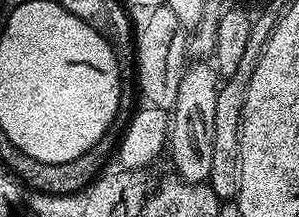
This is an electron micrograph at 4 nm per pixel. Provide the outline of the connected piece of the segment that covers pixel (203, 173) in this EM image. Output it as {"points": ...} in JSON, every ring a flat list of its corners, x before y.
{"points":[[193,63,179,79,179,95,171,110,167,157,173,160,176,176,192,185,208,182,214,160,215,103,219,74,212,64]]}

